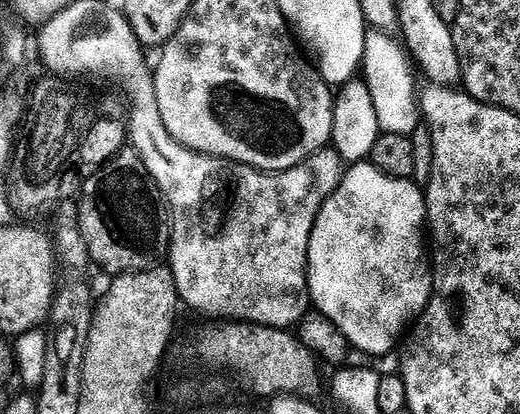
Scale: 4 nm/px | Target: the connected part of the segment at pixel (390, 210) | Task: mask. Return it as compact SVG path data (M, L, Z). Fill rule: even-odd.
M369 162L352 163L344 171L337 190L321 206L309 242L307 291L314 311L329 321L352 349L367 356L394 353L405 333L427 309L435 277L425 251L426 222L424 189L413 179L398 180L387 176Z

